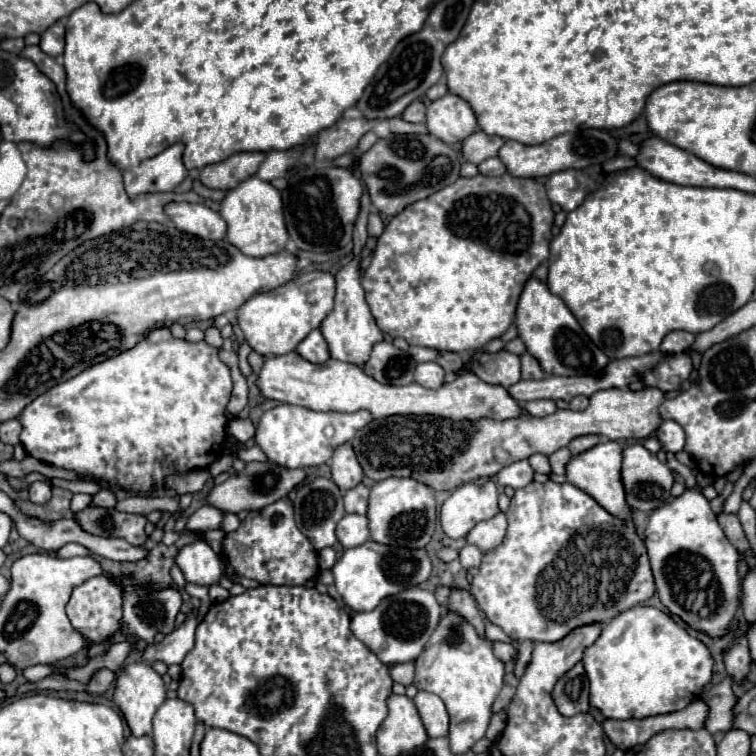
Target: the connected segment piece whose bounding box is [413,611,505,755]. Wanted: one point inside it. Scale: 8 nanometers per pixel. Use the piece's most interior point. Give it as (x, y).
(458, 665)

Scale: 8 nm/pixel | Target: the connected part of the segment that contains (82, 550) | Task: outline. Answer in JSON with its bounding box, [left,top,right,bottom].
[57,543,91,557]

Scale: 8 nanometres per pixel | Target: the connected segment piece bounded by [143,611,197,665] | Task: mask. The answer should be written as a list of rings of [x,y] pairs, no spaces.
[[[189,613],[187,621],[175,629],[171,635],[163,637],[163,641],[147,645],[143,651],[143,661],[147,663],[155,663],[155,661],[163,661],[165,665],[173,665],[173,663],[181,663],[185,659],[185,655],[193,649],[195,645],[195,621],[197,613]]]

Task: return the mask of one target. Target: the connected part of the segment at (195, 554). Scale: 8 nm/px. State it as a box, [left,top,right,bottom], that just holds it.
[177,541,223,585]

